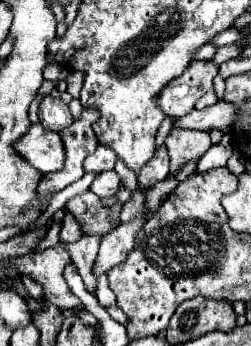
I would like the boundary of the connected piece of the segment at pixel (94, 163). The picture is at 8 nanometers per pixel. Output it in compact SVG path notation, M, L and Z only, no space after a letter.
M99 145L97 151L93 155L89 155L83 163L85 171L93 171L93 173L101 173L101 171L109 171L115 167L115 161L117 161L117 155L105 147L105 145Z

